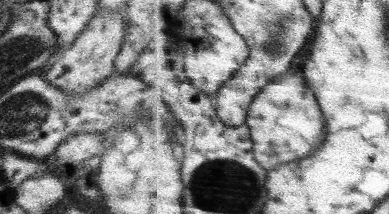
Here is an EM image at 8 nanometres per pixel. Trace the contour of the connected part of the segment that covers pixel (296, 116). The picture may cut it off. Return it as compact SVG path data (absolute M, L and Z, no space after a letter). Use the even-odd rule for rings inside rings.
M280 75L273 83L265 86L250 107L247 129L253 133L254 151L260 165L268 170L274 170L296 160L304 160L311 154L318 152L328 138L329 128L324 118L323 108L319 103L317 93L309 87L305 76Z

